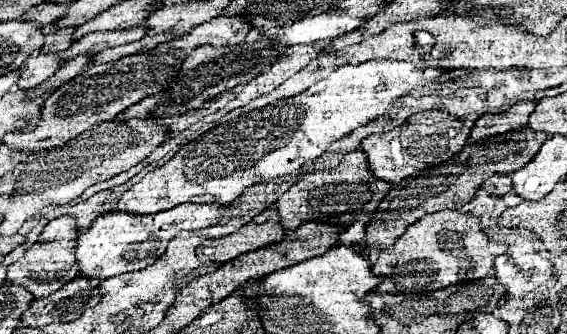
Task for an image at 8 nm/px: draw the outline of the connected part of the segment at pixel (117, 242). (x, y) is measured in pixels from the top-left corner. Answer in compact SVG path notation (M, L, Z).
M195 204L175 206L167 212L159 212L147 218L119 212L99 216L93 220L89 230L79 232L79 236L75 238L75 258L79 264L79 274L85 278L105 280L111 276L119 276L123 272L143 270L163 254L167 242L175 238L181 230L207 228L211 224L217 224L217 220L227 220L223 218L221 206L195 206Z

